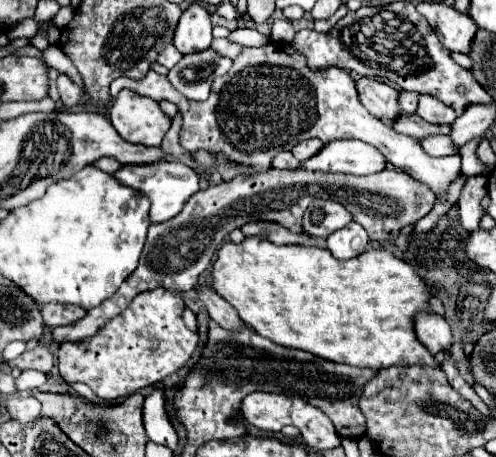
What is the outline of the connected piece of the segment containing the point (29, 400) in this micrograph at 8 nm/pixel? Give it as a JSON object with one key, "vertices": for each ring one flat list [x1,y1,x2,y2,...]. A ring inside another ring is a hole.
{"vertices":[[11,394,5,398,5,412,9,414,11,420,27,426,39,416,39,406,33,396,19,396]]}

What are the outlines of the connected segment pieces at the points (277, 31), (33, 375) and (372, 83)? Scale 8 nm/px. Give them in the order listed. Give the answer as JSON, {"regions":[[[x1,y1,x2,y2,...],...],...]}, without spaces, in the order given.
{"regions":[[[281,18,281,20,273,22,273,30,271,30,271,40,273,42,291,42,293,36,295,36,295,30,293,30,289,20]],[[23,370,23,374,15,380,15,388,19,392,23,390,35,390,47,382,47,374,37,372,37,370]],[[359,78,357,92,361,104,379,120,397,120,401,114,399,108,399,90,385,82,377,82,373,78]]]}

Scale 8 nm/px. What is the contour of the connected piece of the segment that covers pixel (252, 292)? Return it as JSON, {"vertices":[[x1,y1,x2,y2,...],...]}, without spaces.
{"vertices":[[251,236,251,238,245,238,241,244,233,244,233,242,223,244,223,248,219,250,217,260,213,264,213,288,217,290,219,296,223,296,237,310,239,318,249,328,253,328,261,336,277,342,279,346,297,348,303,352,311,352,313,356,321,356,323,360,333,360,333,362,341,362,341,364,349,364,349,366,357,366,357,368,371,368,371,370,381,370,381,368,389,368,389,366,411,366,411,364,433,366,435,364,433,356,417,340,417,334,415,334,415,316,419,312,425,312,425,310,431,312,429,300,435,296,435,292,433,292,433,288,429,288,425,284,425,280,421,280,421,276,407,262,395,258,387,250,367,250,357,258,341,262,341,260,333,258,327,248,319,248,319,246,275,246,269,240,261,240,257,236]]}

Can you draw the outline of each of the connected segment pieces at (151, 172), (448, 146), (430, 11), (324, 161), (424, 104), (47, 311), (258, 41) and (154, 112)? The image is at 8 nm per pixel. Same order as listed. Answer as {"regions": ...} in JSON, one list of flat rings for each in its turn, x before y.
{"regions":[[[149,162,149,164,137,164,137,166,123,166,121,170,117,170,113,174,119,182,139,190,141,194,145,194,151,200,151,222,165,222,173,216,177,216,185,202,199,190,199,176,195,174,195,170,191,170,185,164,179,162]],[[433,136,429,140,425,138,425,140,421,140,421,146,431,156,451,156,451,154,459,152,459,148,453,146,453,142,449,142,447,136]],[[421,2,417,10,435,28,443,46,447,46,451,52,471,52,471,40,475,38,477,24,467,14,461,14,441,2]],[[337,140,327,146,313,158,301,164,307,170,325,170,325,172,347,172,347,174,373,174,381,172,387,166,387,160,377,148,357,142,357,140]],[[419,94,417,114,427,122,449,122,449,124,453,124,457,118,453,108,445,106,441,100,437,100,435,96,429,96,429,94]],[[43,304,41,314,49,328,57,328,57,326,67,326,67,324,81,320,85,316,85,310,71,306,71,304,69,306,67,304]],[[237,28,227,36,227,40,245,48,255,48,255,46,265,46,269,42,269,36,261,34,255,28]],[[131,90,119,92,115,104,111,104,109,120,123,140,143,144,147,148,159,148,171,126,171,120,161,112,155,100]]]}

